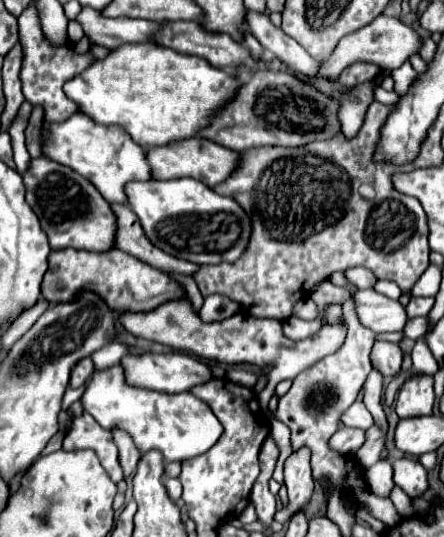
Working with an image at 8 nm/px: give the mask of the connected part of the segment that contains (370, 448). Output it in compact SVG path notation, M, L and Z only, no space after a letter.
M373 424L367 430L367 438L361 450L357 450L355 458L359 464L369 468L380 460L381 450L383 450L383 430L377 424Z

